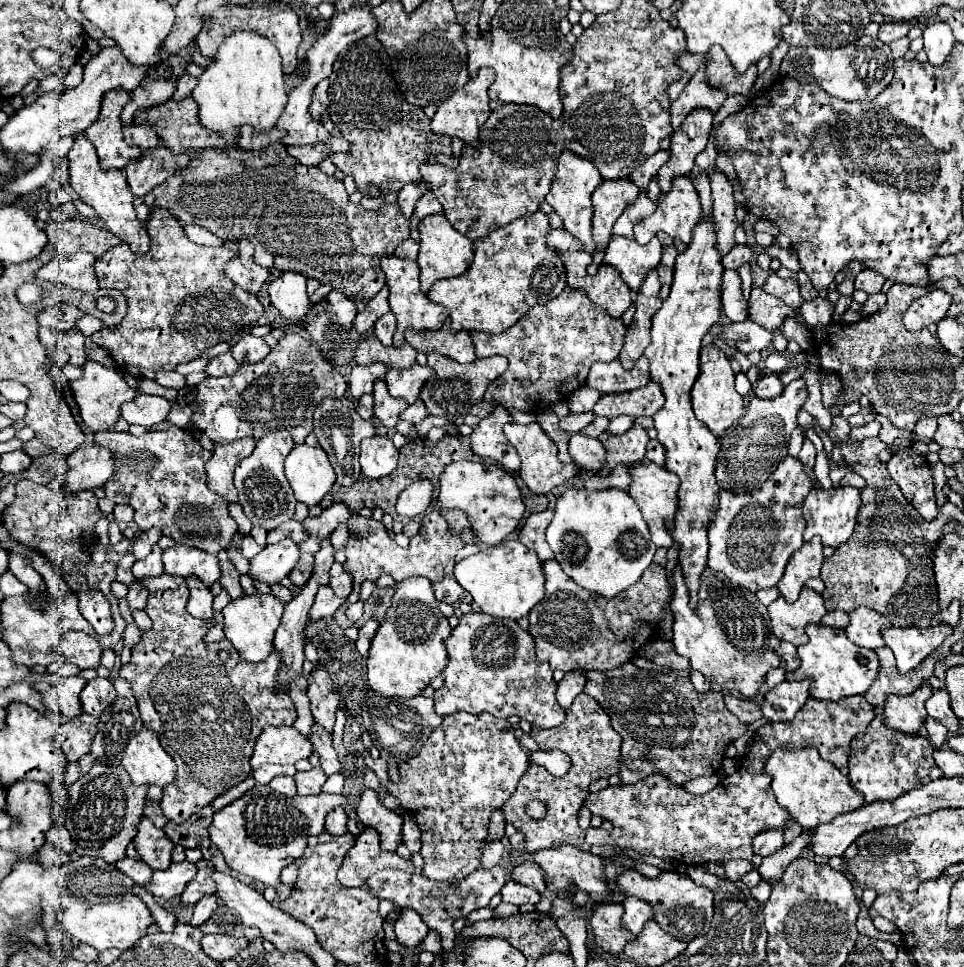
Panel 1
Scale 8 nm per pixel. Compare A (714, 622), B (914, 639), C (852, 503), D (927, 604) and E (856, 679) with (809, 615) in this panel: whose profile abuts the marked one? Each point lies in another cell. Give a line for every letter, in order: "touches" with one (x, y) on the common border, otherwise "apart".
A: touches (770, 625)
B: apart
C: apart
D: touches (823, 602)
E: touches (807, 634)

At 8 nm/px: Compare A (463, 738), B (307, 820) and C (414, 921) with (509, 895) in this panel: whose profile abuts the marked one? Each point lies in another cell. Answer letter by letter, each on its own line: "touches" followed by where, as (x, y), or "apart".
A: apart
B: apart
C: apart

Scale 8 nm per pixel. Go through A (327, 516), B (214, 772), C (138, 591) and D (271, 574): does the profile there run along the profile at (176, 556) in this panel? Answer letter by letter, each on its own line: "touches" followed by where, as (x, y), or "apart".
A: apart
B: touches (174, 574)
C: apart
D: apart

